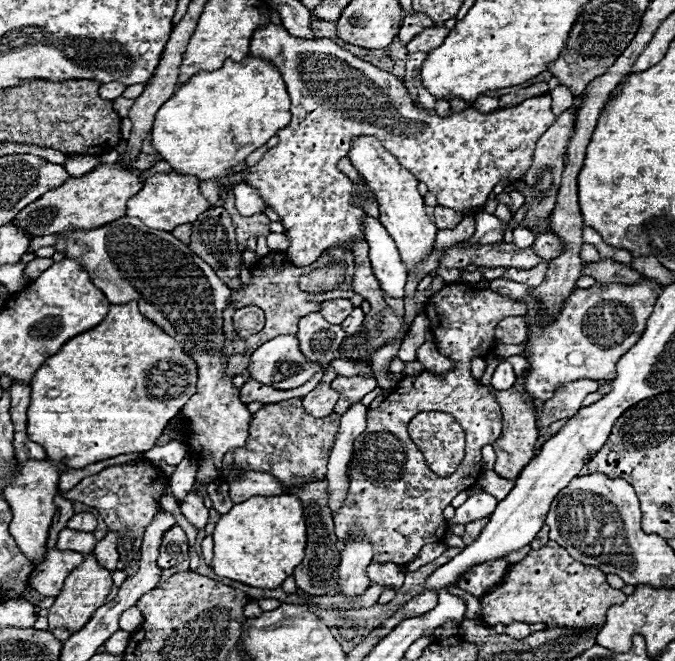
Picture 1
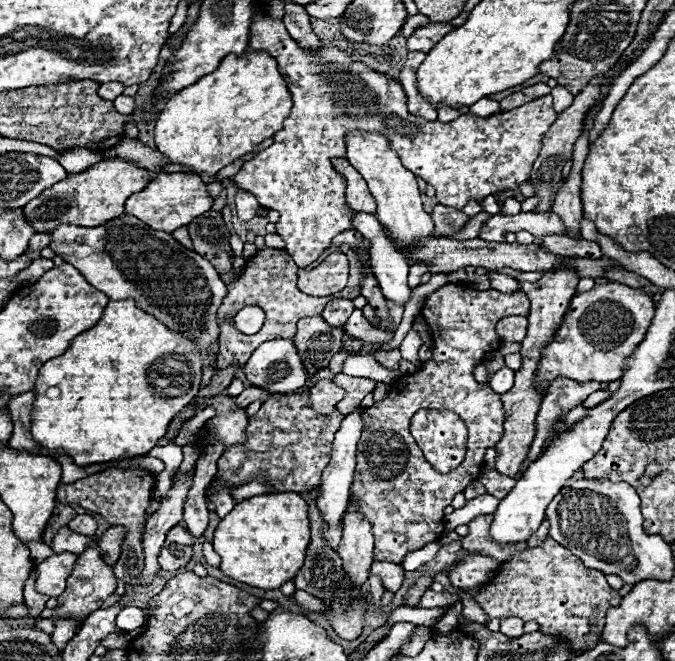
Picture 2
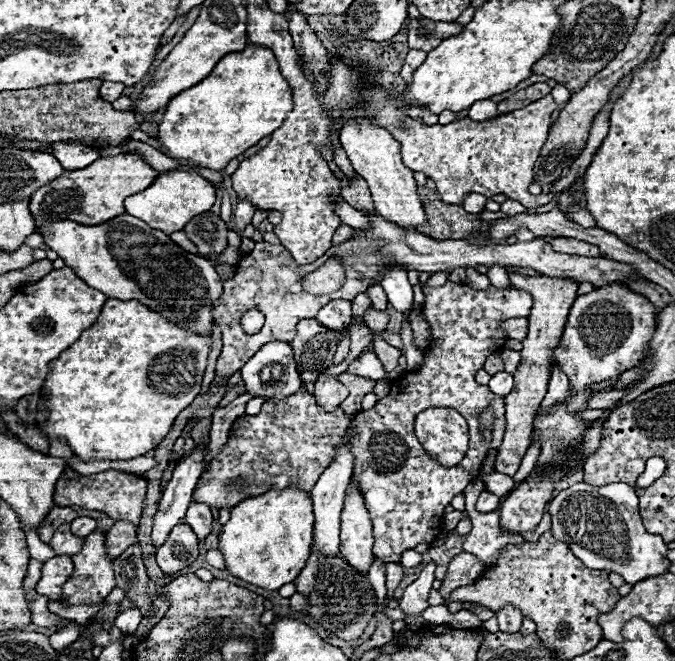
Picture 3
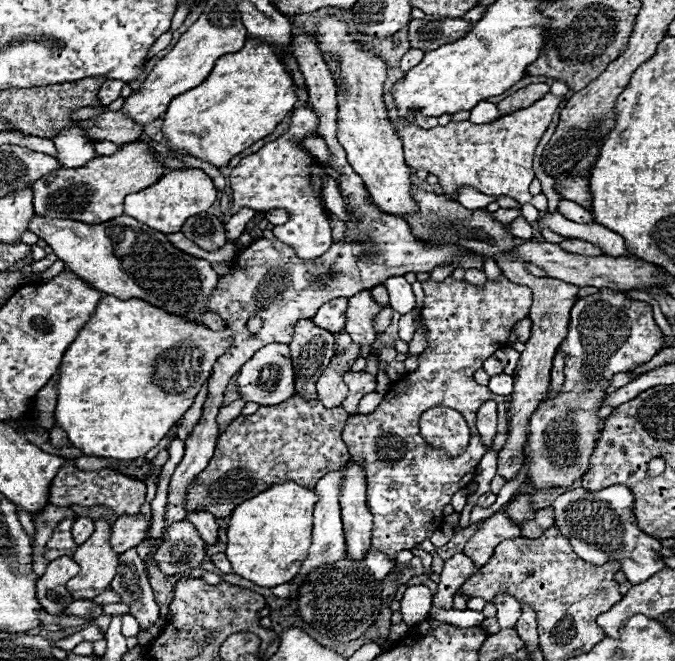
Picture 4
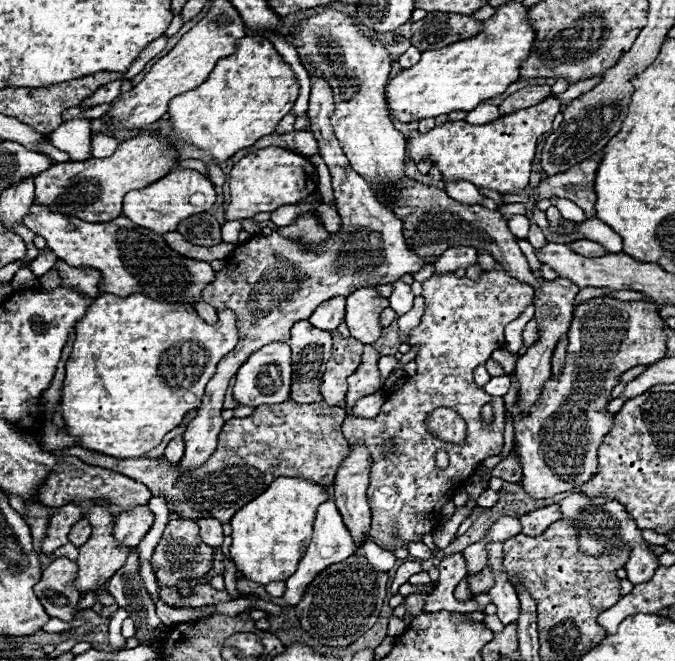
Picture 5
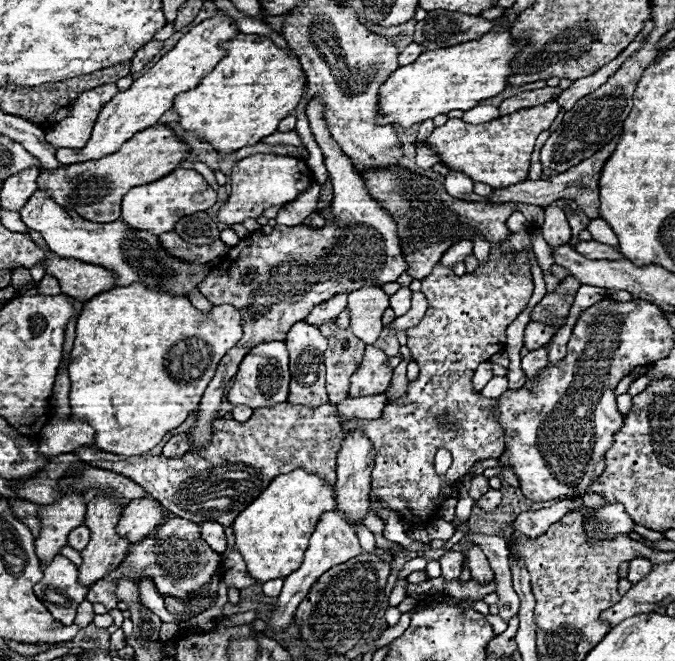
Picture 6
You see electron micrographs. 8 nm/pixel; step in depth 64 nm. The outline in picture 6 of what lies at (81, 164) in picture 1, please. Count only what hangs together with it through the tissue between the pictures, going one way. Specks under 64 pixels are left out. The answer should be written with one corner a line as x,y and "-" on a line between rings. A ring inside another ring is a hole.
104,84
90,92
84,92
70,104
72,114
50,130
46,130
46,140
56,148
84,148
90,140
90,132
104,104
108,104
118,94
116,84

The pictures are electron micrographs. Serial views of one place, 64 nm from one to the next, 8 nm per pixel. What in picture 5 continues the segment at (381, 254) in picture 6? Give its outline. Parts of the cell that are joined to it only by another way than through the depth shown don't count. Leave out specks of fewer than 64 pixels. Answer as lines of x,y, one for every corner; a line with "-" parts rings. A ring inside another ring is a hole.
322,70
308,72
310,74
310,104
308,116
312,120
310,130
314,132
316,140
320,142
322,158
326,160
332,186
336,196
336,208
342,218
342,230
338,234
330,234
326,248
332,250
318,250
316,256
306,252
298,242
282,238
278,232
270,236
254,236
246,244
240,244
226,260
226,268
216,272
212,284
204,290
202,298
214,306
216,310
230,308
236,314
238,326
238,344
236,348
226,354
216,368
216,374
210,378
200,410
196,418
186,428
184,442
186,452
180,460
180,474
188,470
200,468
216,448
218,432
224,424
220,418
224,392
232,376
236,376
242,362
250,358
258,348
270,342
286,342
290,338
290,328
298,320
308,320
324,300
334,296
350,296
358,288
376,288
380,284
390,284
404,274
412,274
424,266
424,260
406,244
402,220
384,204
376,200
366,180
352,170
348,158
344,156
334,130
330,126
330,116
334,112
334,96
328,80
322,76
-
334,248
376,248
376,250
334,250

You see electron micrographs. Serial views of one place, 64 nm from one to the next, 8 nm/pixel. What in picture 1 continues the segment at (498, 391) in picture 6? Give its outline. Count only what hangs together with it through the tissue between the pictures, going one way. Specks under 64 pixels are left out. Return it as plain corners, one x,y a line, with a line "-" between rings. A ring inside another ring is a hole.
502,358
502,360
498,362
494,374
492,374
492,386
494,386
496,390
508,390
508,388
514,386
514,380
516,380
516,376
514,376
514,372
512,372
512,364

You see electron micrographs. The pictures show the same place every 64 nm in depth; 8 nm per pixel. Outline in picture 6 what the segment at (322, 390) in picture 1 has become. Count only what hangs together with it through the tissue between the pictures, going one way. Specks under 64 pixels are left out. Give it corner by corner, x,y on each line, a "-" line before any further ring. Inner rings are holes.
324,324
320,332
328,338
328,350
324,352
328,402
338,404
348,398
350,376
358,370
366,344
358,340
350,328
340,330
336,324

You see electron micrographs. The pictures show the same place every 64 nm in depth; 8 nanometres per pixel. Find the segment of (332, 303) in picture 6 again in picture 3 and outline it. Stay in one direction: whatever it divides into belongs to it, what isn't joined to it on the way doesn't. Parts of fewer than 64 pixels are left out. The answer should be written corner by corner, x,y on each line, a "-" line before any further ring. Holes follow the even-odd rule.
332,300
328,302
316,316
320,324
326,324
326,328
342,332
350,324
350,314
352,314
352,304
348,300

